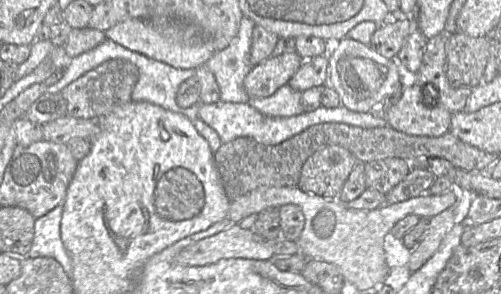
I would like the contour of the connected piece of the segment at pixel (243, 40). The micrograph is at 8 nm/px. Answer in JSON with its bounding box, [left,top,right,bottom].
[203,16,255,103]

